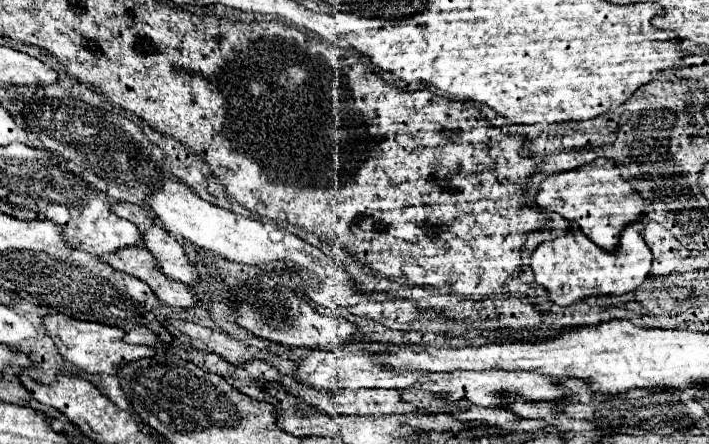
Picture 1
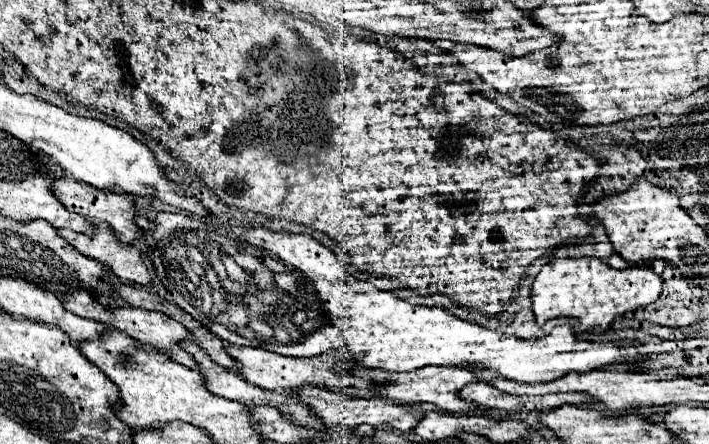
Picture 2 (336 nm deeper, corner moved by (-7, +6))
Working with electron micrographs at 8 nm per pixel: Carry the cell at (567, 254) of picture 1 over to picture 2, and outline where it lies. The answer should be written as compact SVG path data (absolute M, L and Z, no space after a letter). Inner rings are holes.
M562 257L546 263L532 285L532 309L538 325L554 317L576 317L580 331L604 331L614 317L654 303L662 293L662 277L650 265L614 269L598 257Z

